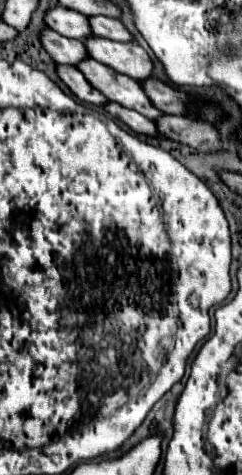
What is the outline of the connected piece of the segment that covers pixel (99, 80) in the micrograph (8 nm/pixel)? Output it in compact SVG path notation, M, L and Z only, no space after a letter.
M90 57L82 59L76 69L88 79L88 83L94 85L106 99L120 103L122 107L134 109L142 113L148 119L158 119L162 111L158 111L144 95L140 83L128 75L122 75Z

